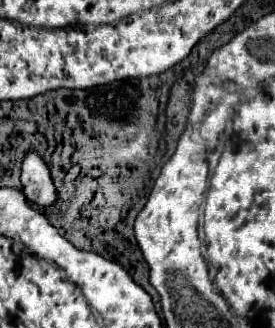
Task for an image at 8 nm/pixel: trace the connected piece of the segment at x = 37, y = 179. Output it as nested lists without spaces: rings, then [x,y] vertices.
[[[28,151],[22,159],[24,195],[38,205],[52,205],[56,201],[56,189],[48,171],[48,165],[36,151]]]

